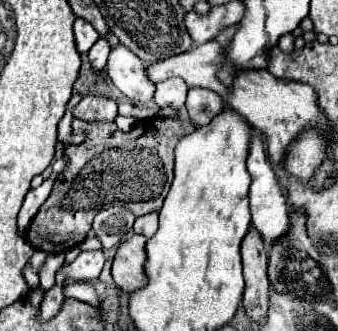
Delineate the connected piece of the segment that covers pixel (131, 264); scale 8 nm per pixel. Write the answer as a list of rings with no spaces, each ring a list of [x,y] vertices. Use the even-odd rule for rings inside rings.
[[[133,235],[117,247],[117,255],[113,259],[113,279],[121,291],[131,293],[145,287],[145,243],[147,239],[143,235]]]

